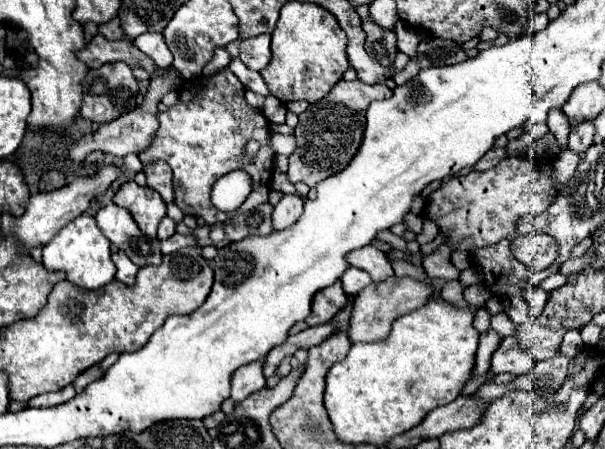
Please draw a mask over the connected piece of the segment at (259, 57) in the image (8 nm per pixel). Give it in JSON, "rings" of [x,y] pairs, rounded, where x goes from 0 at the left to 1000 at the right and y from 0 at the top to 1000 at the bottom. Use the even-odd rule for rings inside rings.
{"rings":[[[430,76],[423,85],[400,89],[397,102],[397,134],[413,151],[430,160],[440,151],[450,134],[450,111],[446,111],[446,76]]]}

